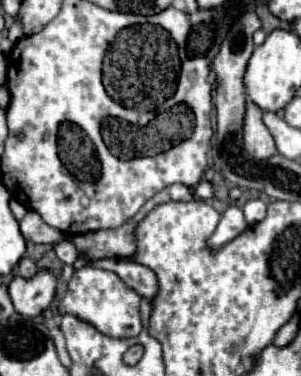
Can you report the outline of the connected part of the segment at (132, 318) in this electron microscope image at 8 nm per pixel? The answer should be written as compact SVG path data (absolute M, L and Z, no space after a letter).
M86 265L78 269L78 283L68 283L68 291L60 301L58 311L60 315L76 315L78 319L96 327L102 335L124 339L124 337L136 337L142 329L138 305L140 305L140 295L134 289L130 289L116 273Z

